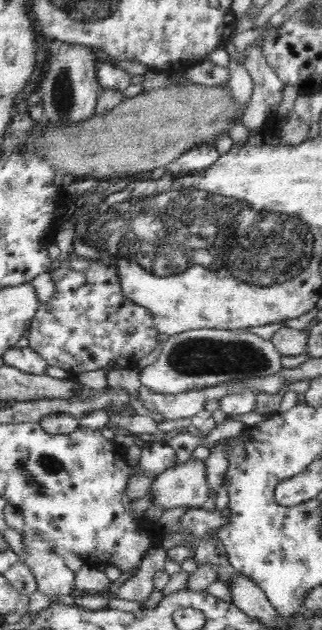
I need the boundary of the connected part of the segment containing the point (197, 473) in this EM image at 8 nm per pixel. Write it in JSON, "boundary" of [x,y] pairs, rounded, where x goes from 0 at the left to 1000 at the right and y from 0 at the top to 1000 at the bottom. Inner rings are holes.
{"boundary":[[[640,729],[575,732],[512,748],[466,773],[472,802],[503,808],[559,803],[624,806],[646,792]]]}

